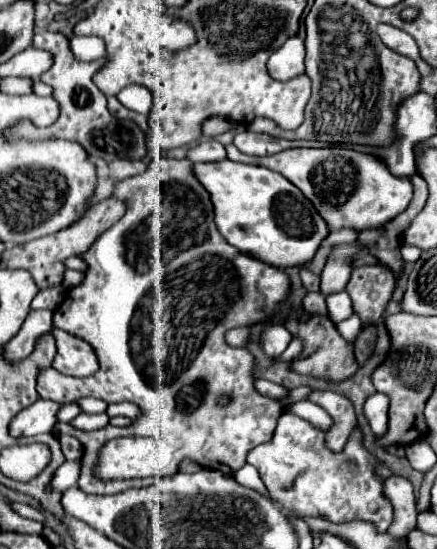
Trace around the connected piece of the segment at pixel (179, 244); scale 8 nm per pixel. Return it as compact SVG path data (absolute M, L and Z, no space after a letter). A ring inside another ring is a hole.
M157 154L157 158L151 164L151 170L155 170L155 178L163 182L163 214L155 216L153 226L151 216L143 218L143 190L141 196L137 198L129 194L127 214L115 226L111 226L111 230L105 230L105 234L91 244L91 250L87 250L87 254L81 256L87 262L85 278L79 286L67 290L63 304L53 314L53 322L57 328L67 330L69 334L75 334L77 338L83 338L87 344L93 346L101 366L93 376L86 378L65 376L53 368L47 368L45 372L39 374L37 380L37 392L41 398L67 404L81 396L93 396L105 400L107 404L113 404L123 402L123 394L135 394L135 396L143 394L141 402L137 402L141 406L141 418L137 418L129 428L105 426L101 430L83 432L71 428L71 424L55 424L53 428L55 436L59 434L75 436L83 446L83 470L79 474L77 486L87 494L103 496L127 488L145 488L153 484L153 478L127 480L129 484L95 480L95 476L89 470L95 464L97 450L99 446L105 444L105 440L127 434L153 436L153 438L167 438L167 434L171 434L171 438L167 440L173 448L171 474L179 472L179 464L183 460L193 460L207 468L225 468L225 472L235 474L243 466L247 452L267 442L273 436L277 418L283 412L277 400L265 398L257 394L257 390L253 388L253 356L246 349L227 346L223 336L229 328L251 326L263 320L267 314L271 314L277 302L281 302L287 296L289 278L283 270L269 266L257 258L251 258L247 254L241 254L237 252L237 248L229 246L223 240L213 222L213 206L209 194L191 174L191 166L193 164L189 160L173 160L165 158L165 154ZM199 326L213 326L213 330L209 330L201 346L199 346ZM219 394L231 396L231 402L225 408L217 406Z

